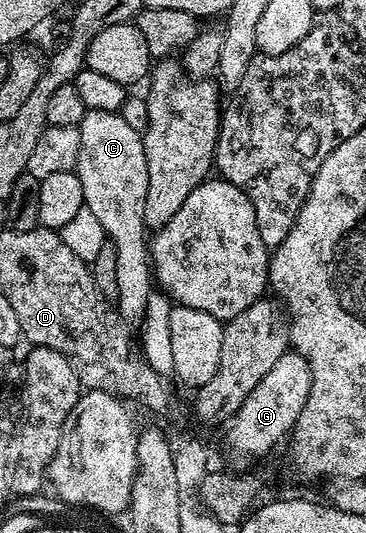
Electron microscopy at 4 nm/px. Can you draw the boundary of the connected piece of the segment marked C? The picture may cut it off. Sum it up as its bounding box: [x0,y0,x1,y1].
[74,110,153,324]

